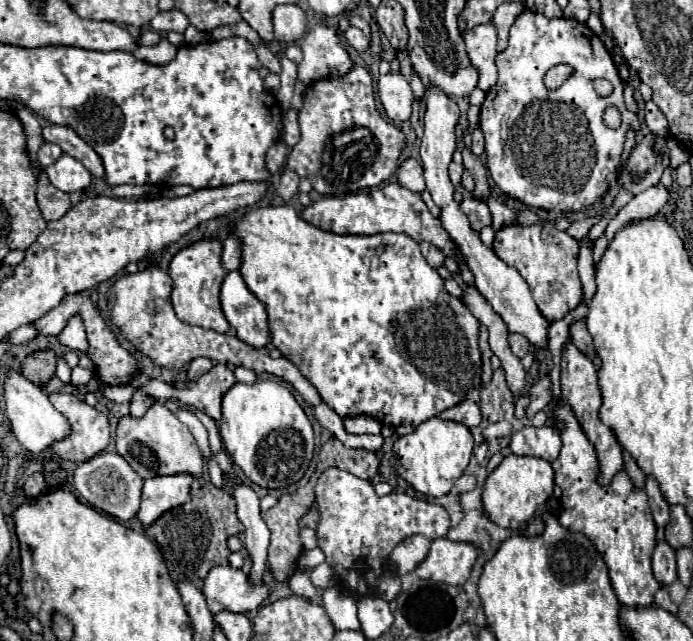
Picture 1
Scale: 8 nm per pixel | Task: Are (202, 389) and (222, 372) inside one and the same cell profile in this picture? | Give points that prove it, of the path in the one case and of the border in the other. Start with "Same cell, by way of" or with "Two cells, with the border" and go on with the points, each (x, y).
Same cell, by way of (209, 378)

